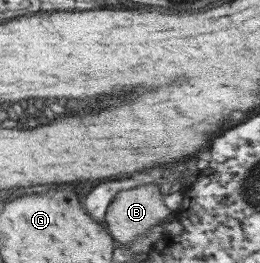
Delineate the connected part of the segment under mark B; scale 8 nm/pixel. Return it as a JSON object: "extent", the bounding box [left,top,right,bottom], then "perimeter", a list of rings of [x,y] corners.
{"extent":[106,183,174,247],"perimeter":[[[149,183],[149,185],[143,185],[143,187],[121,191],[117,195],[115,203],[111,203],[111,206],[109,206],[106,224],[109,231],[113,232],[113,237],[117,239],[119,245],[128,247],[135,242],[135,238],[147,234],[149,230],[155,229],[157,224],[171,218],[171,213],[174,213],[174,211],[165,207],[165,195],[163,195],[160,185]]]}

